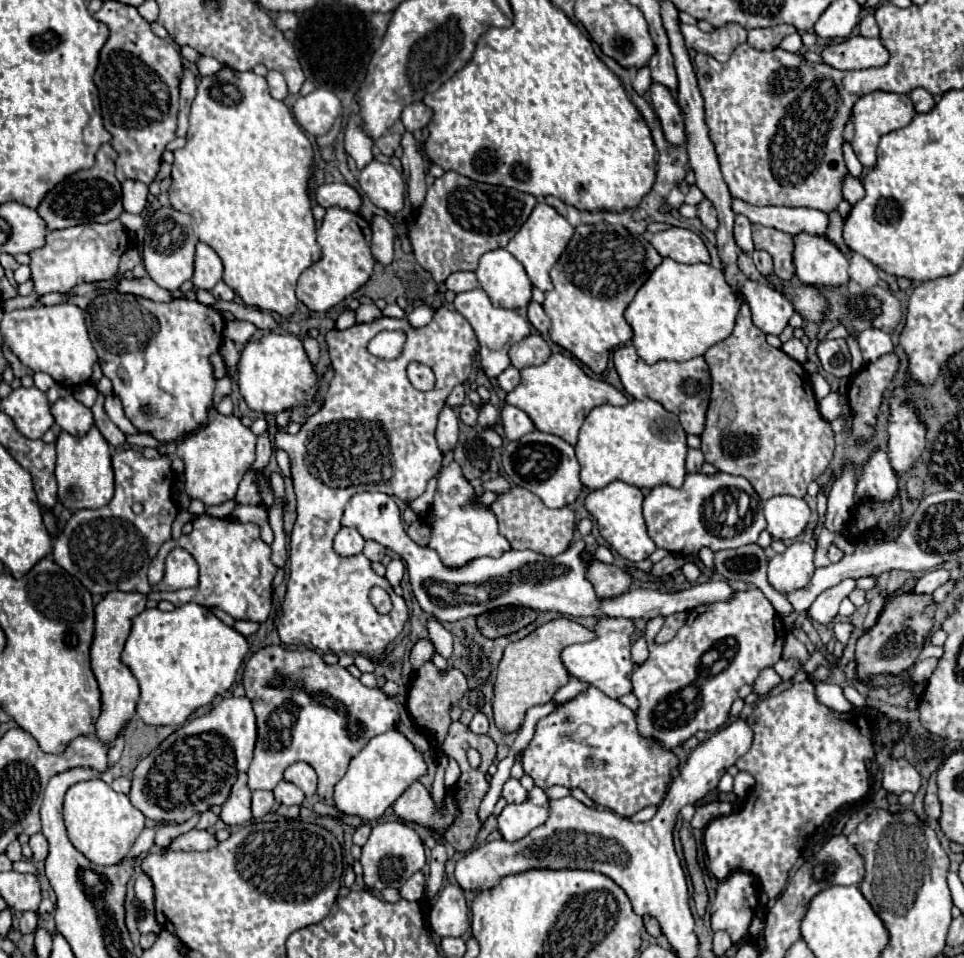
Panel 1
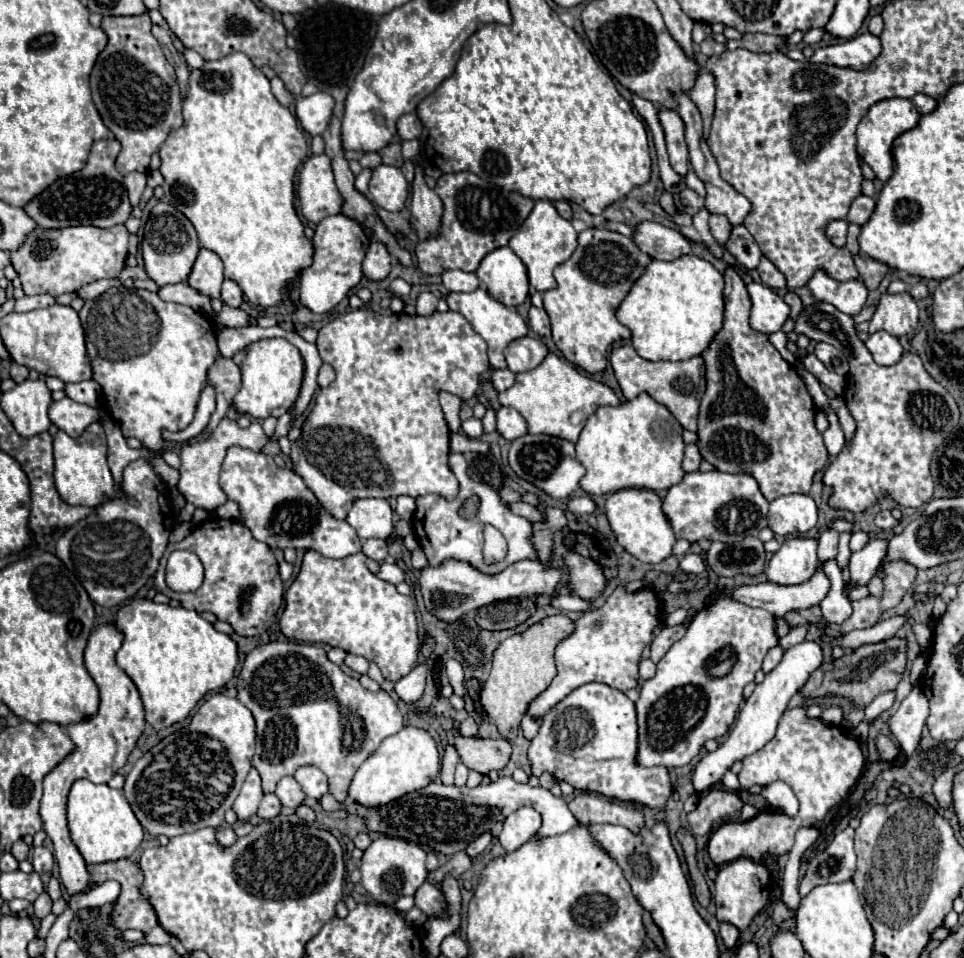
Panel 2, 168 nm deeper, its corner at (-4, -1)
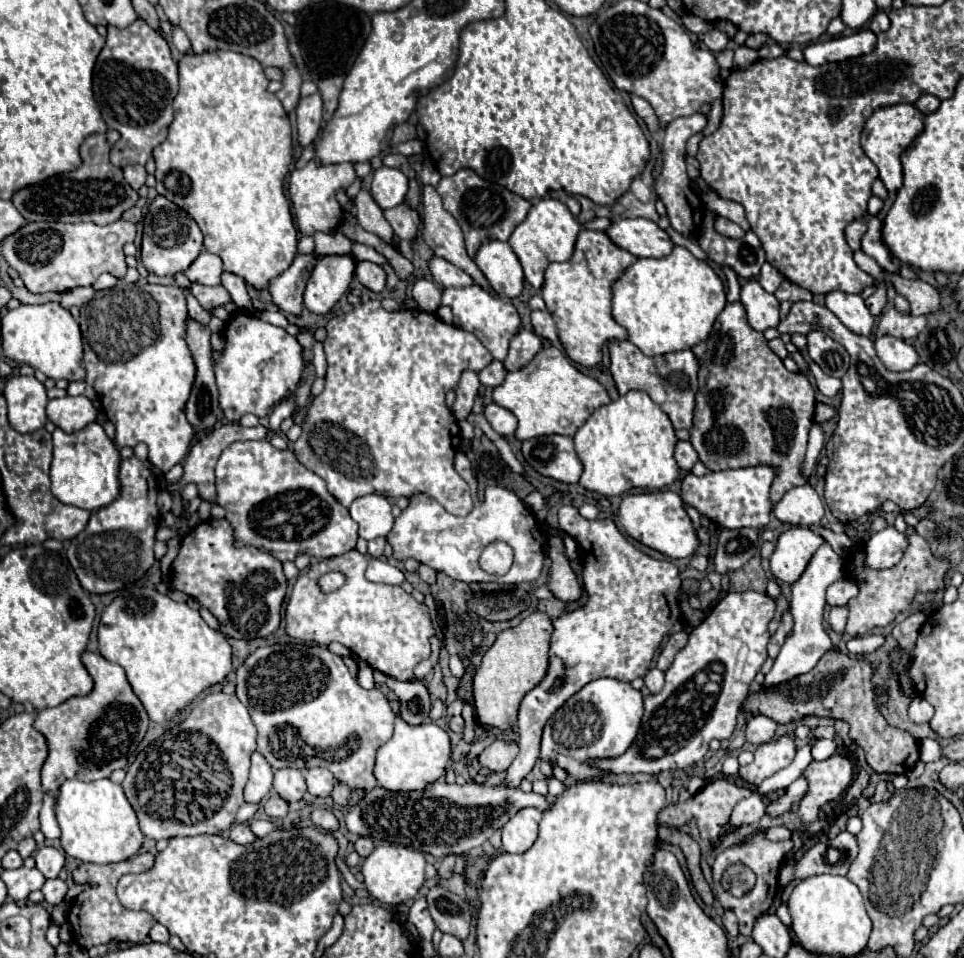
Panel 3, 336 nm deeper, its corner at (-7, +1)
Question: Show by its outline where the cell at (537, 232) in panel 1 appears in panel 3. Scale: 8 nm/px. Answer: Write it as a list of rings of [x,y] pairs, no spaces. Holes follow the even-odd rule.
[[[543,198],[539,200],[527,214],[527,218],[513,230],[509,244],[513,248],[513,252],[517,254],[523,272],[525,272],[525,280],[539,290],[545,282],[545,270],[551,262],[565,262],[571,258],[573,248],[575,248],[575,240],[579,234],[581,226],[579,222],[571,216],[569,208],[553,198]]]

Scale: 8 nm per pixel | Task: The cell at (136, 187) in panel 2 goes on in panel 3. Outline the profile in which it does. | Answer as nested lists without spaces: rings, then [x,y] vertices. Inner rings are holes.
[[[125,166],[123,168],[123,174],[125,174],[125,180],[129,182],[129,186],[133,190],[139,190],[143,184],[145,184],[145,178],[147,178],[147,172],[145,172],[145,166]]]

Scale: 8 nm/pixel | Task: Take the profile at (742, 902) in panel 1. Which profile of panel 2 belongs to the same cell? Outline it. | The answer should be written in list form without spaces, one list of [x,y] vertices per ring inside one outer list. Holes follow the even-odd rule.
[[[738,858],[728,864],[724,864],[718,870],[718,876],[714,880],[716,886],[716,916],[720,922],[734,924],[740,932],[744,932],[754,916],[768,904],[770,900],[770,870],[766,864],[750,860],[750,858]]]

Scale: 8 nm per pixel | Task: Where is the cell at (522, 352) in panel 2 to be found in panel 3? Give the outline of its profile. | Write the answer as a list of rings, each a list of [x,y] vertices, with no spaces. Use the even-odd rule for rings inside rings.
[[[521,330],[521,332],[511,340],[509,354],[507,354],[503,366],[505,366],[507,370],[511,370],[511,372],[513,372],[513,370],[521,370],[521,368],[525,368],[525,366],[537,356],[537,352],[539,352],[541,348],[543,348],[543,346],[541,346],[539,336],[535,336],[535,334],[529,332],[529,330]]]

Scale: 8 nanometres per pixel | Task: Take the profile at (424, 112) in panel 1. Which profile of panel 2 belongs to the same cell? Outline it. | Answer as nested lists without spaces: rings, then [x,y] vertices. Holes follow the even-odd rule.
[[[404,114],[404,116],[400,116],[396,128],[398,128],[400,140],[414,140],[422,132],[422,122],[418,120],[416,114]]]

